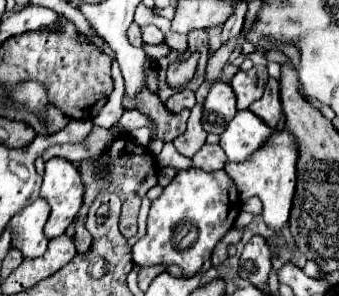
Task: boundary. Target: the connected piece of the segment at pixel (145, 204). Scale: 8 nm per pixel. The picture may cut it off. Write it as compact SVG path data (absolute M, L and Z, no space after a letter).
M144 196L141 202L140 211L138 215L138 231L132 238L128 239L128 244L130 246L133 246L136 241L138 241L146 234L146 224L150 205L151 201L146 196Z

